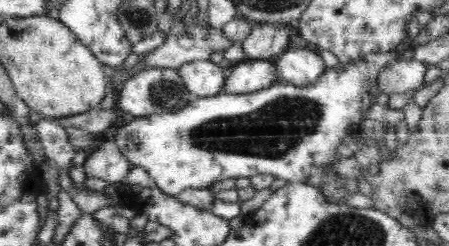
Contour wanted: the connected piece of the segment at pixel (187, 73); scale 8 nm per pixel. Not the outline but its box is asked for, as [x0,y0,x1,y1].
[177,60,226,98]

